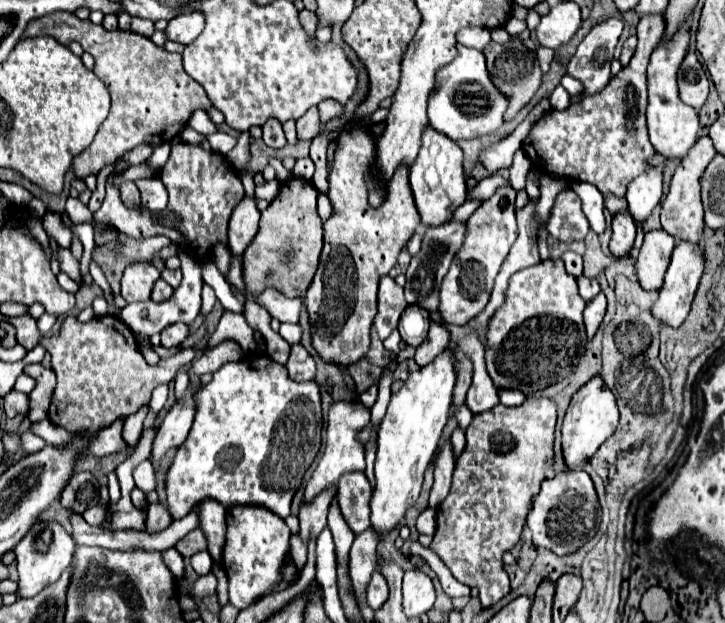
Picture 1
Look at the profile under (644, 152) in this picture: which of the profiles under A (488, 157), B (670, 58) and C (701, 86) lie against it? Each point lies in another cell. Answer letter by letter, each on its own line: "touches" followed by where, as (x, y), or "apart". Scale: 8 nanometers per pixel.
A: touches (532, 126)
B: touches (647, 99)
C: apart

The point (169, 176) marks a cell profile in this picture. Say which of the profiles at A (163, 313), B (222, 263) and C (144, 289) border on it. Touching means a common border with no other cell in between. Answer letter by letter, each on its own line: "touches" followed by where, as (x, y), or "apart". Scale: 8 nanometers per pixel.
A: touches (192, 252)
B: touches (215, 244)
C: apart

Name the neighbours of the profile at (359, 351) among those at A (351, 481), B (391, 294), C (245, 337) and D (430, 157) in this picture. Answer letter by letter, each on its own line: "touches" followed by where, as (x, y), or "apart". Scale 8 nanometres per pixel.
A: apart
B: touches (376, 297)
C: apart
D: touches (413, 198)

